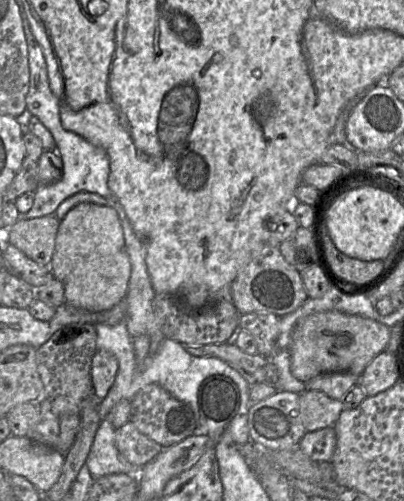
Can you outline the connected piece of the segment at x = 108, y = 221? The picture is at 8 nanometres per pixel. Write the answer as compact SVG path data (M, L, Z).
M83 202L68 211L60 221L50 263L53 276L62 282L66 304L92 312L109 310L127 293L131 262L117 204Z

